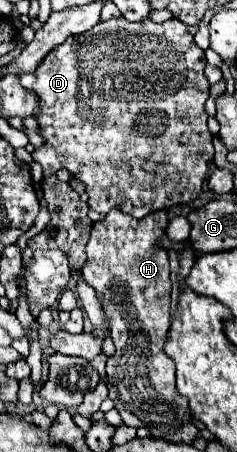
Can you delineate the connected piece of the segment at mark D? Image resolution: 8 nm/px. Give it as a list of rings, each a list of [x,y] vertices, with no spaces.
[[[119,17],[115,21],[99,23],[97,27],[93,27],[87,33],[67,39],[67,43],[55,47],[47,55],[47,59],[43,59],[43,63],[37,67],[35,75],[21,77],[21,85],[39,97],[39,105],[37,105],[33,117],[39,123],[39,135],[45,139],[45,143],[33,151],[33,159],[43,167],[45,177],[55,175],[59,169],[67,169],[71,173],[71,177],[85,183],[87,193],[81,194],[81,200],[88,202],[89,199],[89,207],[103,215],[109,213],[111,209],[119,209],[135,219],[143,219],[147,215],[155,213],[157,209],[169,209],[171,205],[195,201],[203,189],[203,181],[209,173],[209,163],[213,161],[213,155],[215,155],[213,137],[207,129],[209,115],[205,111],[205,101],[209,97],[209,83],[203,73],[205,65],[207,65],[207,59],[205,59],[203,49],[197,47],[197,43],[193,41],[193,35],[187,31],[187,25],[181,23],[179,19],[171,19],[165,23],[153,23],[149,19],[143,23],[127,23],[127,19]]]

